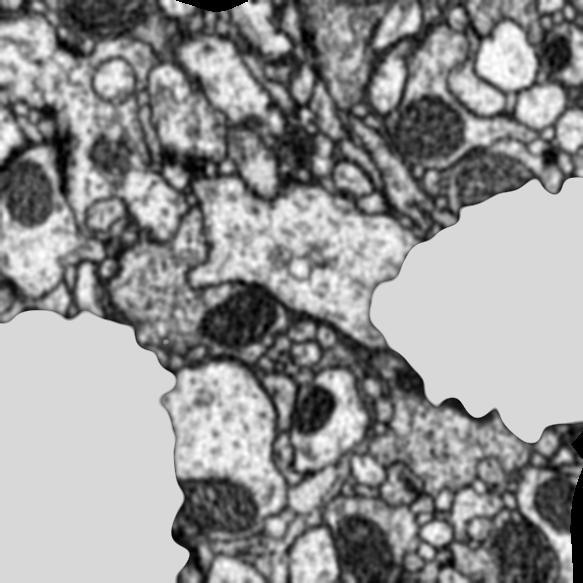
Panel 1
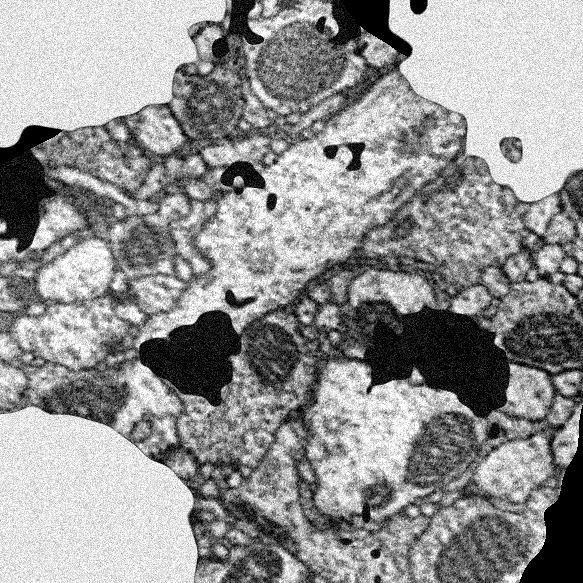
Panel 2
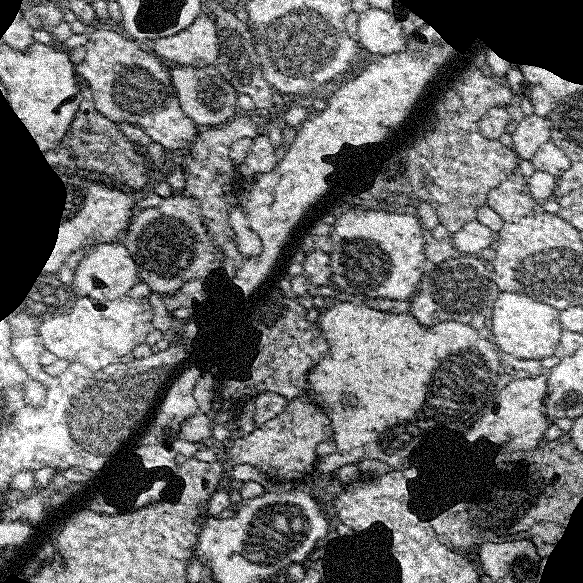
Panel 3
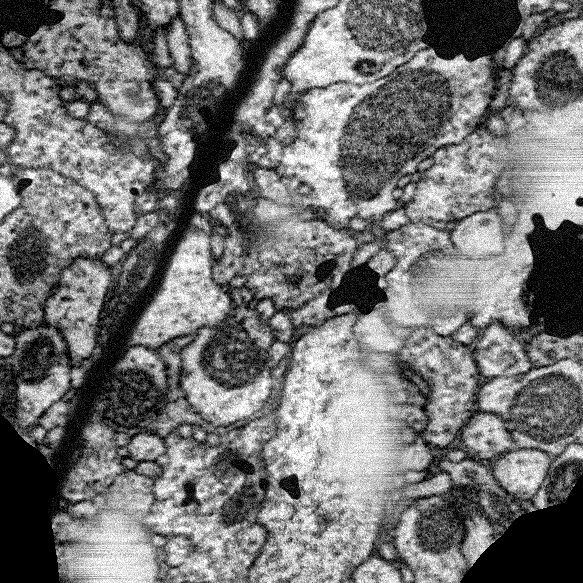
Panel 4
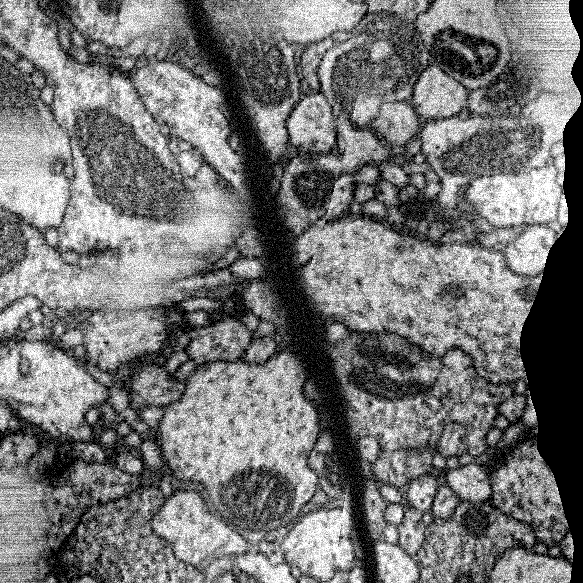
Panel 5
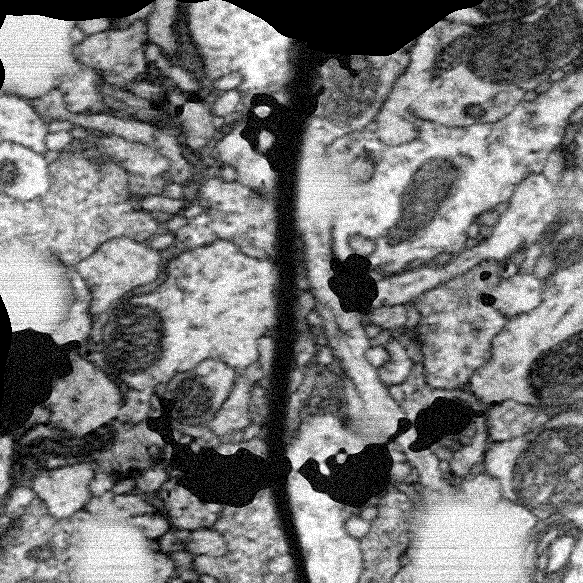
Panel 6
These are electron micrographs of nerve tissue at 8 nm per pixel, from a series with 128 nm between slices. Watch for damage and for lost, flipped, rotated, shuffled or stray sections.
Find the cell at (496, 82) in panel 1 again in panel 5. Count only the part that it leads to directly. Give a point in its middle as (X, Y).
(462, 11)

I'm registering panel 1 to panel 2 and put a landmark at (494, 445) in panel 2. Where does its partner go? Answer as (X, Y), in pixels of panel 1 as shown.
(251, 554)

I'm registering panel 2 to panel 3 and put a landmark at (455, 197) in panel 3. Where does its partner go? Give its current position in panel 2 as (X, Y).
(466, 258)

